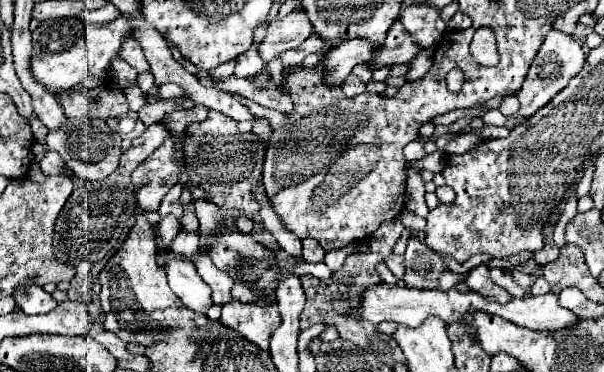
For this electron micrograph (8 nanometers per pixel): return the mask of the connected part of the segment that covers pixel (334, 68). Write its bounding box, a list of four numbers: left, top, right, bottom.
[322,40,380,84]

